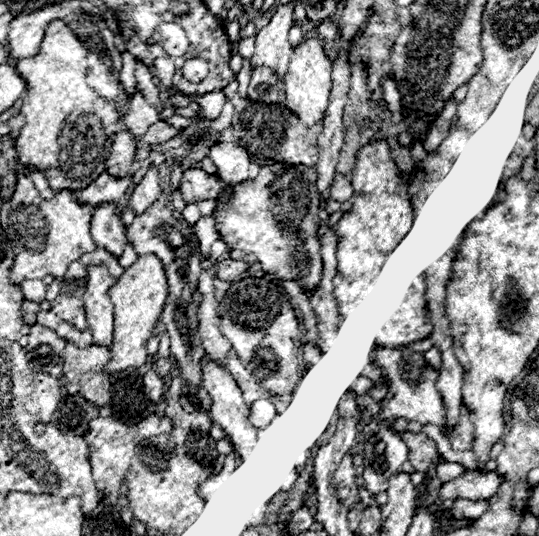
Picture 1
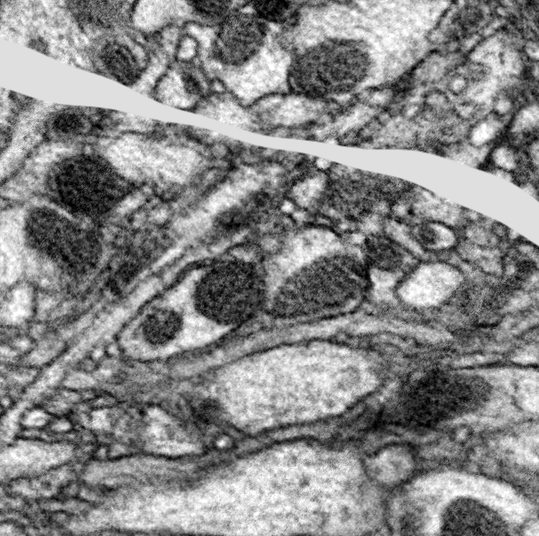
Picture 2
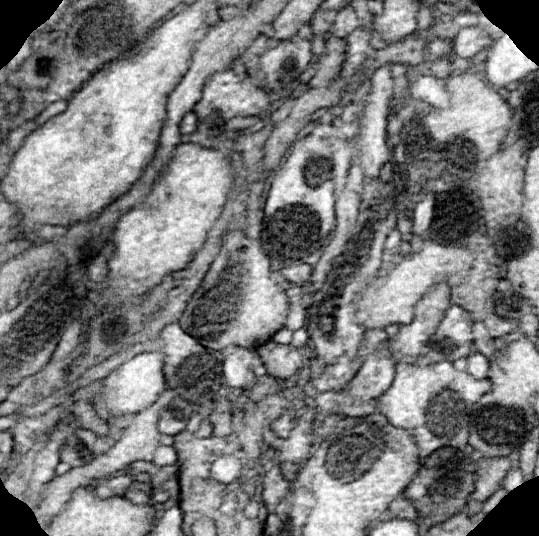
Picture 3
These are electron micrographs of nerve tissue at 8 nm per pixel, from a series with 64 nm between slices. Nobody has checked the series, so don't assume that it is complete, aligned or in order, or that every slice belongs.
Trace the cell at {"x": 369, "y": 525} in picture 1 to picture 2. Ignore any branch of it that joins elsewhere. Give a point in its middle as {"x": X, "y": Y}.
{"x": 60, "y": 425}

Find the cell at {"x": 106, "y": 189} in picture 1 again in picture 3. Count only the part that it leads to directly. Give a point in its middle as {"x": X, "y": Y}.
{"x": 339, "y": 402}

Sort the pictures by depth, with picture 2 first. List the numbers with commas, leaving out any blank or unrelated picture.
2, 3, 1

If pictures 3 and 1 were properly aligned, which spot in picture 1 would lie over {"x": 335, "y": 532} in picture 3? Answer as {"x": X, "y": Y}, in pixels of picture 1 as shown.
{"x": 50, "y": 64}

